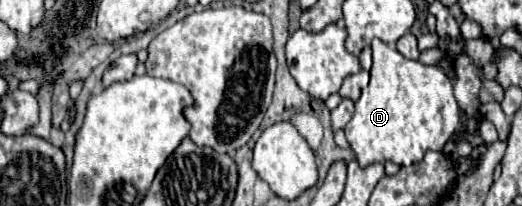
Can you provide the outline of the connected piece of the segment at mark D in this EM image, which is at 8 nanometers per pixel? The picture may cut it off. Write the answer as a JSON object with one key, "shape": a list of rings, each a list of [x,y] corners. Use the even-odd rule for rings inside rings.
{"shape":[[[380,39],[372,41],[372,69],[370,69],[370,83],[362,89],[360,99],[356,101],[356,113],[346,125],[346,139],[360,163],[360,167],[368,167],[372,163],[392,161],[396,165],[412,165],[418,163],[428,149],[442,151],[450,135],[460,125],[460,107],[454,99],[454,85],[450,77],[434,67],[424,65],[420,61],[406,59],[394,47],[386,45]]]}

